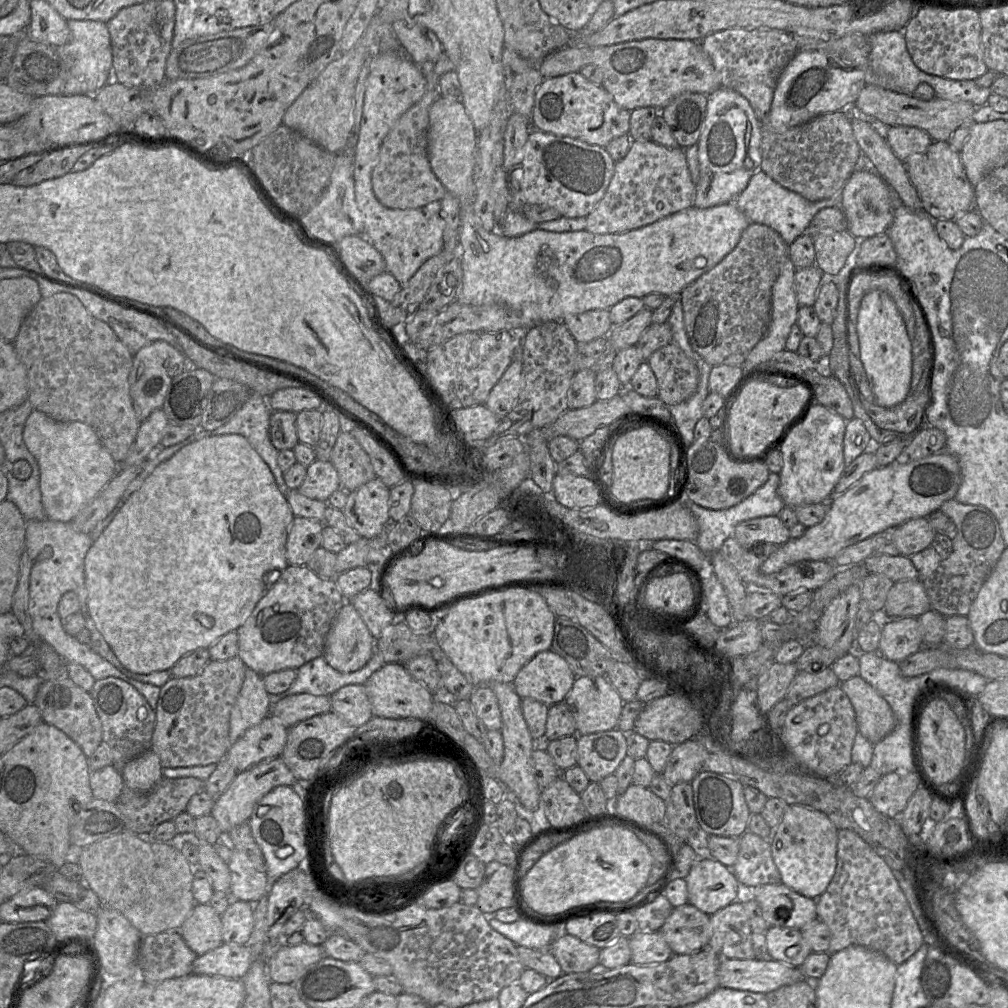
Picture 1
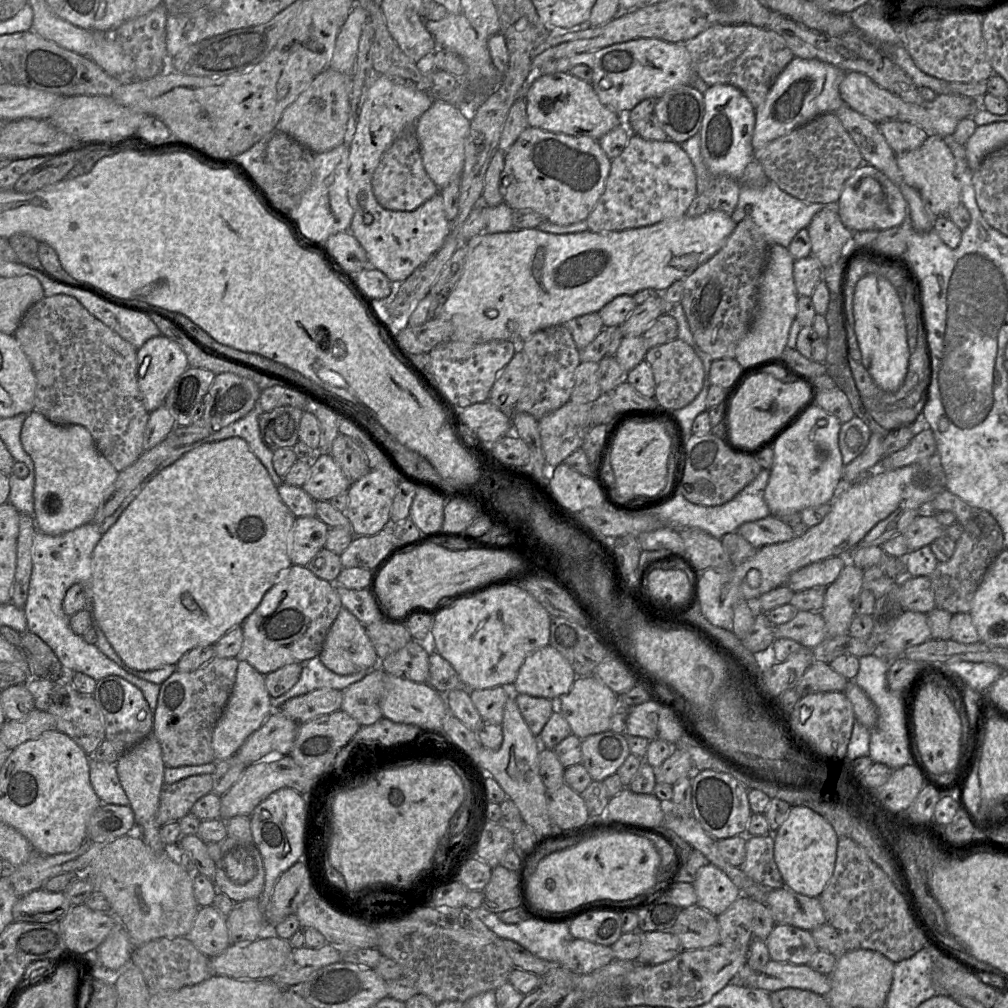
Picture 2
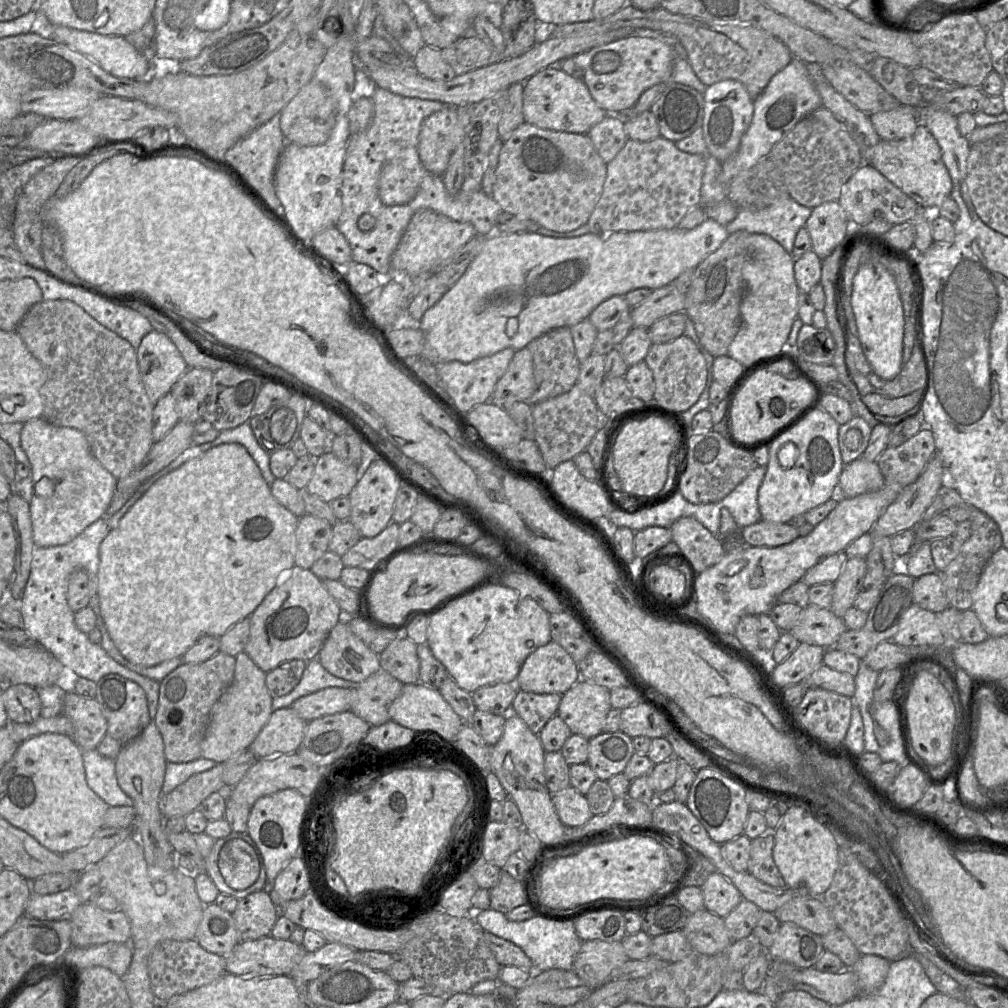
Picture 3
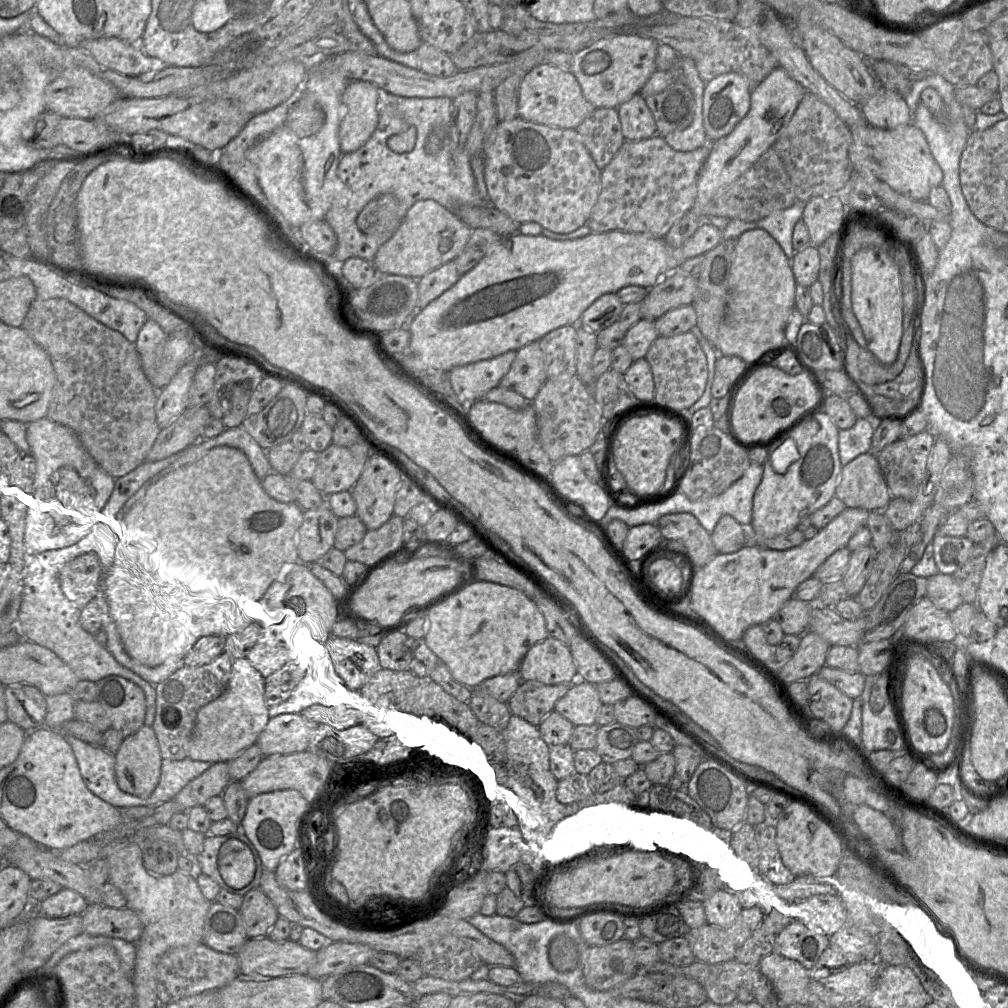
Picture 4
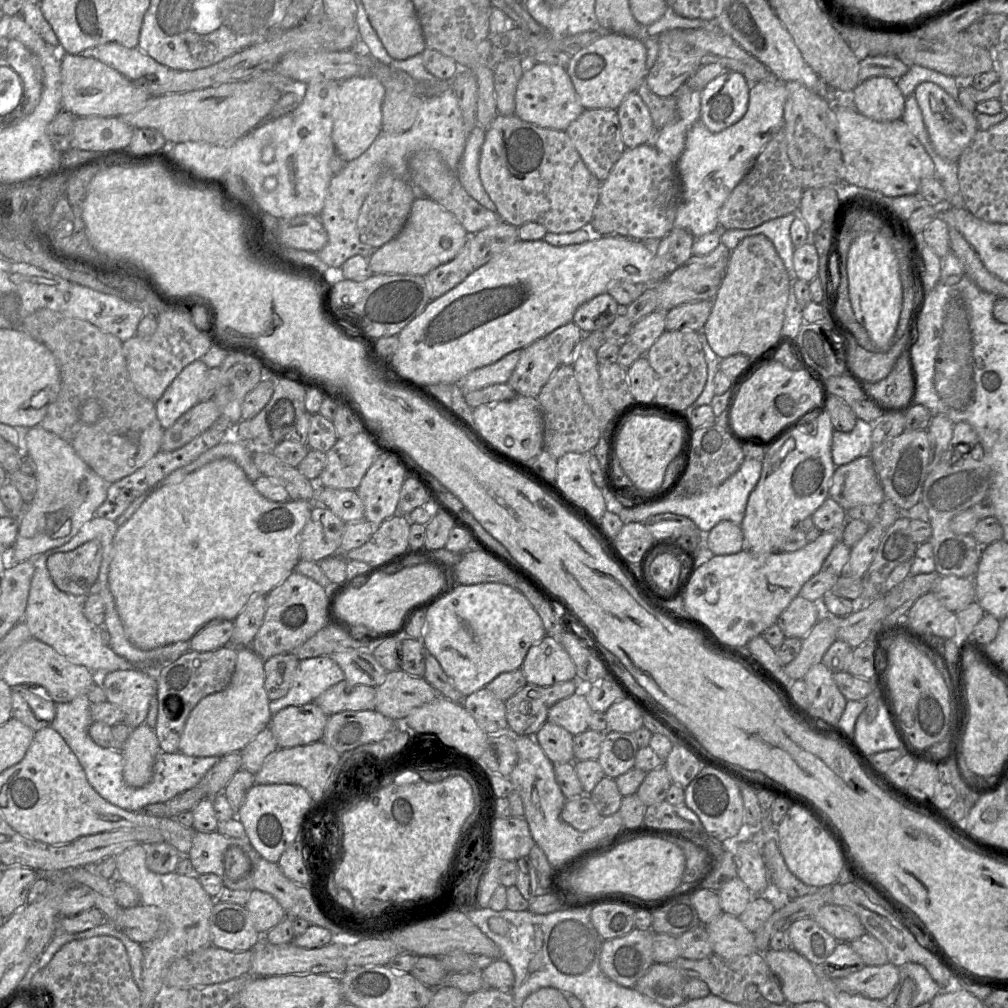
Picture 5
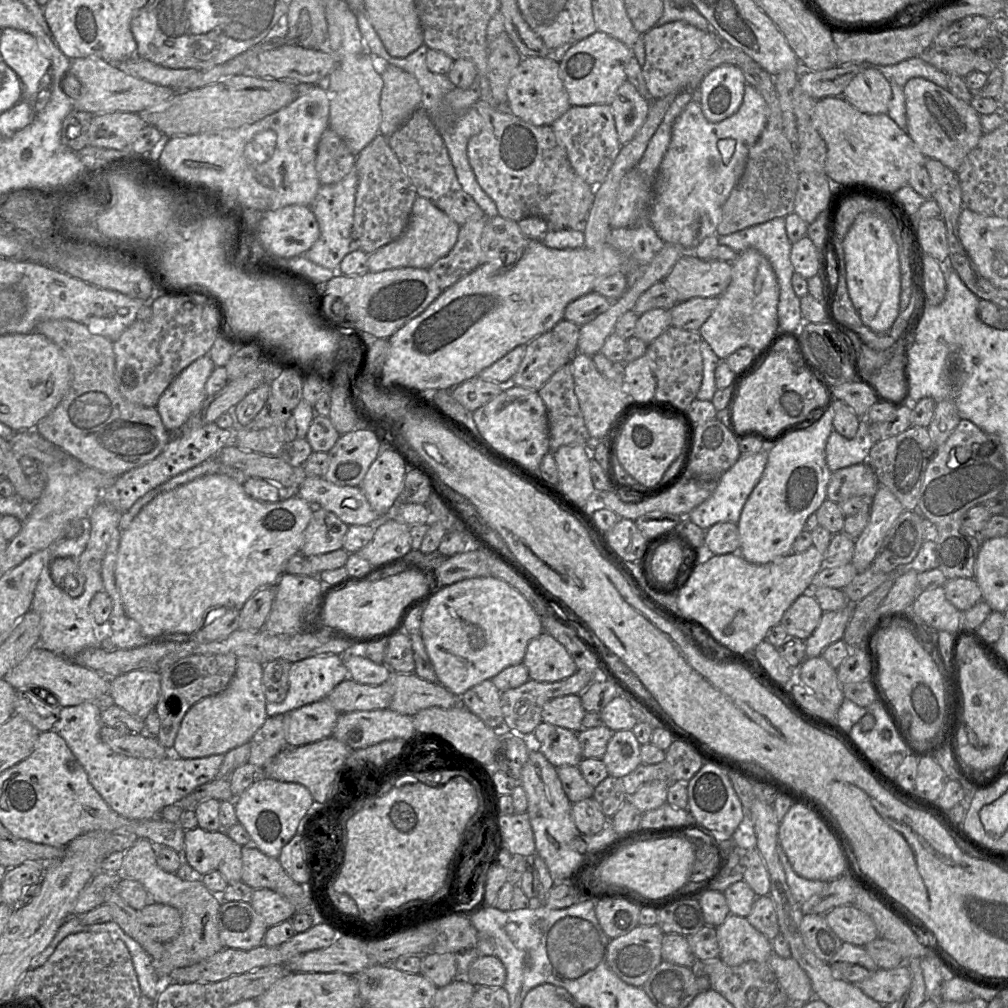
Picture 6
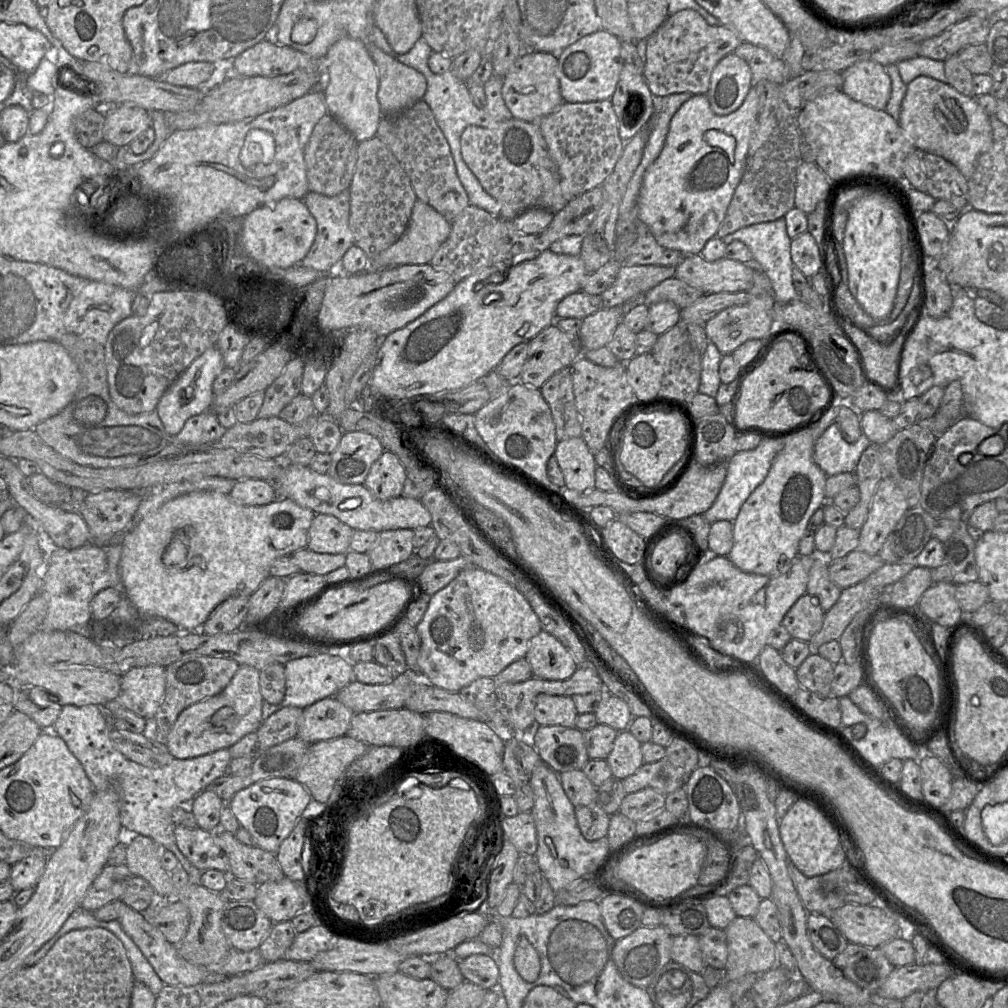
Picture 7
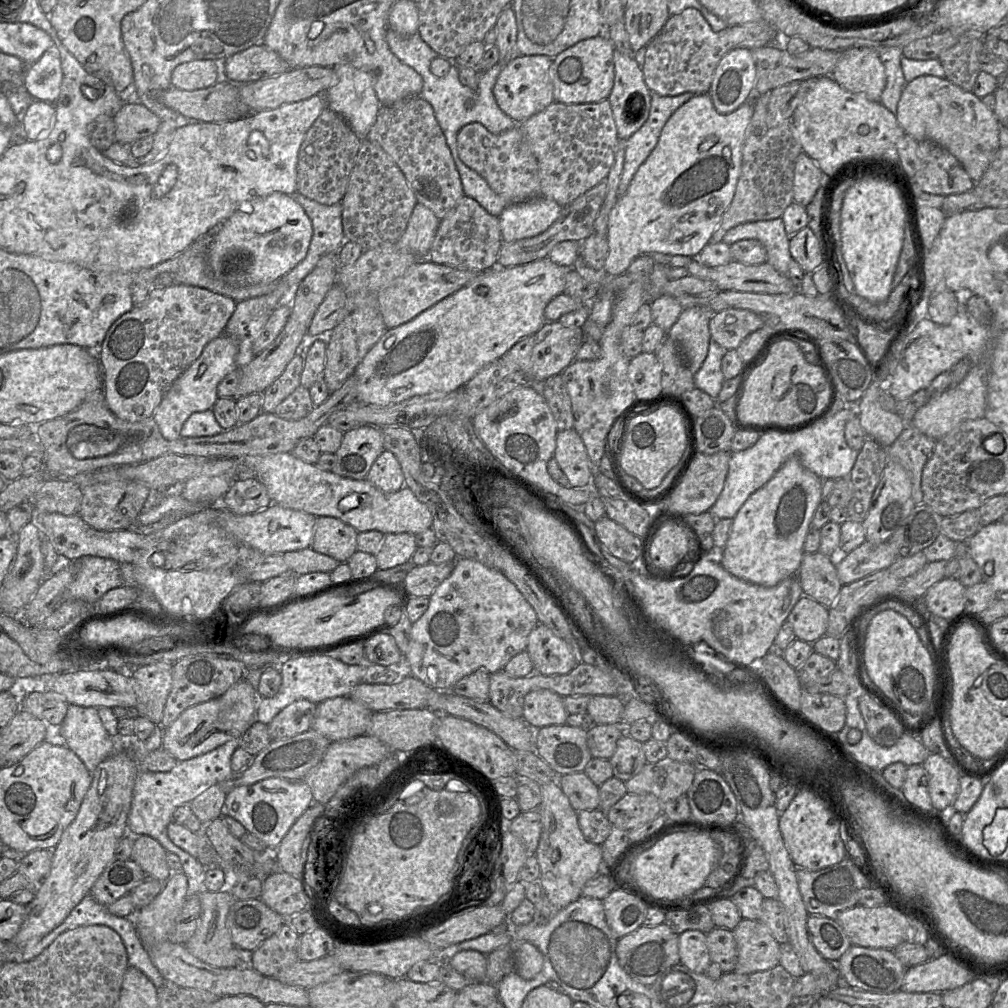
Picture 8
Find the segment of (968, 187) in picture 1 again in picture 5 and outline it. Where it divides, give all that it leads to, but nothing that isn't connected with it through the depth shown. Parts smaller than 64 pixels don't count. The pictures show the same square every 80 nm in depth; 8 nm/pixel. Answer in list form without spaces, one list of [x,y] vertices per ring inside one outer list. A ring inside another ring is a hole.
[[[852,92],[831,93],[828,100],[836,117],[845,183],[899,197],[917,194],[923,179],[936,177],[932,158],[902,119],[878,122],[863,116],[852,105]]]

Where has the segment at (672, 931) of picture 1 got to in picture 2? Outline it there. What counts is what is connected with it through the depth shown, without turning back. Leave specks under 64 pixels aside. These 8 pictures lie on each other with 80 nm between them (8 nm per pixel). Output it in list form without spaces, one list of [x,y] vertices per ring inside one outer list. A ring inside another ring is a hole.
[[[698,905],[683,908],[671,928],[683,950],[693,950],[717,945],[720,931],[717,916]]]

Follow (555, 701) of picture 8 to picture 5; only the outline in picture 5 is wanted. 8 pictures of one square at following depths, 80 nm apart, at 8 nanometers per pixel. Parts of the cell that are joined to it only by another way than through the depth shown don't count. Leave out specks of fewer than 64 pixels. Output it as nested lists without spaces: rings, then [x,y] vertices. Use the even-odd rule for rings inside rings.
[[[581,690],[555,703],[548,711],[547,720],[576,736],[589,729],[592,713],[584,690]]]

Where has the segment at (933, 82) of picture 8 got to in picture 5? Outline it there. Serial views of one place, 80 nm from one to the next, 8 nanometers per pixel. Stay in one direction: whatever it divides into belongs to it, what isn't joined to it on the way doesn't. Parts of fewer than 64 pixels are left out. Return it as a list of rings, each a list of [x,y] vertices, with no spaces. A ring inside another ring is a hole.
[[[931,82],[919,84],[914,97],[921,110],[931,145],[943,159],[958,161],[963,151],[970,145],[979,130],[976,114],[966,110],[941,88]]]

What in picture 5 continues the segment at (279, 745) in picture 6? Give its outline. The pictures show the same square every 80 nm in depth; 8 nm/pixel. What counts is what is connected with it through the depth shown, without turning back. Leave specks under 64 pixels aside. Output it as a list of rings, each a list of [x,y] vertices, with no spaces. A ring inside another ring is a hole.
[[[266,727],[241,750],[242,768],[257,773],[268,756],[278,748],[271,729]]]

